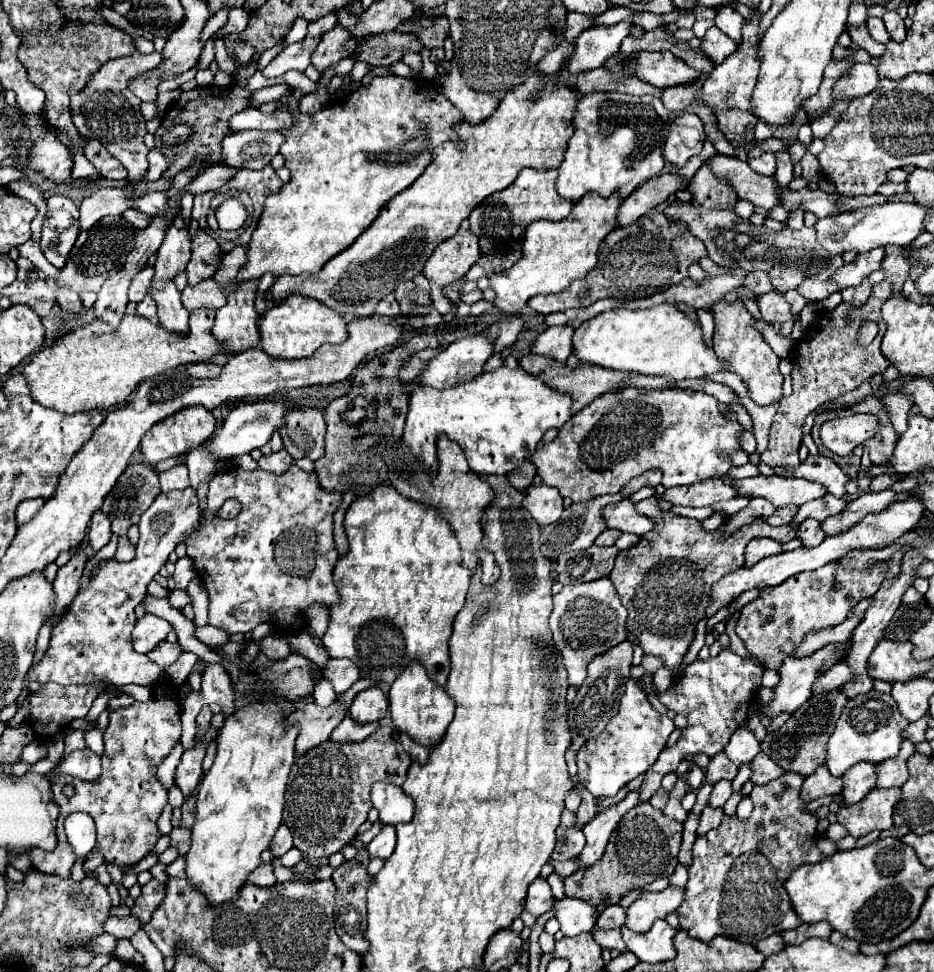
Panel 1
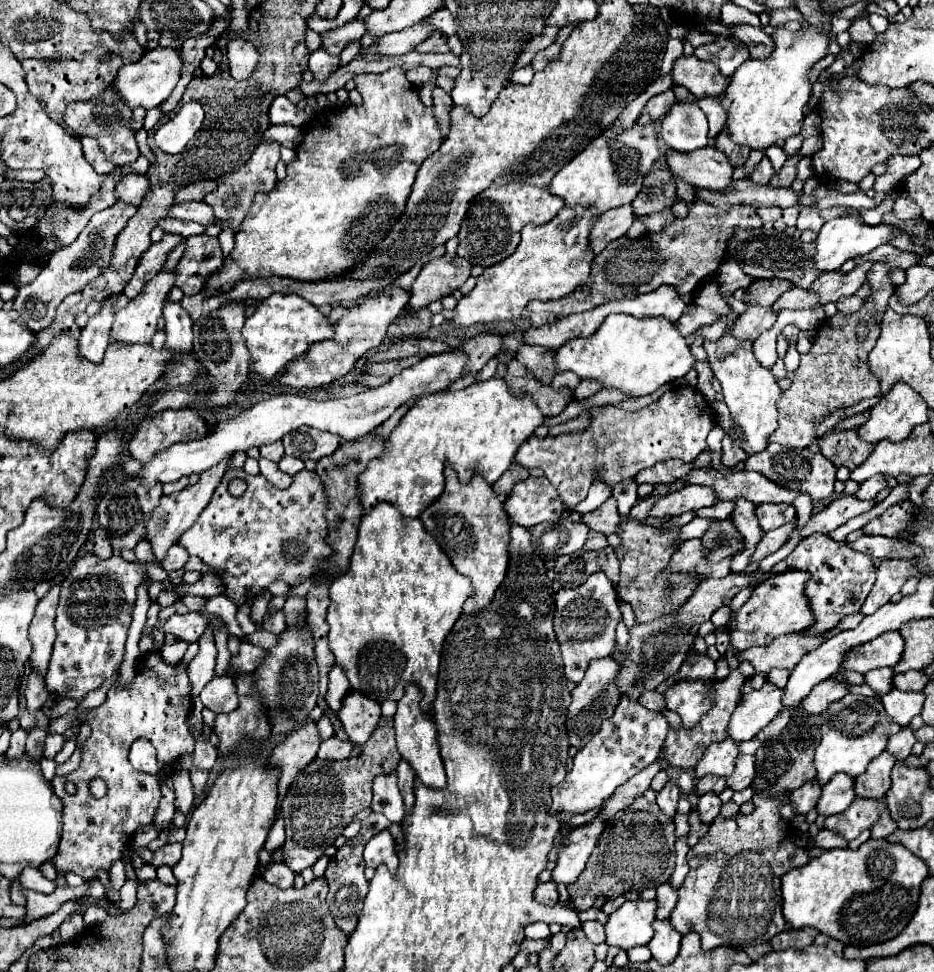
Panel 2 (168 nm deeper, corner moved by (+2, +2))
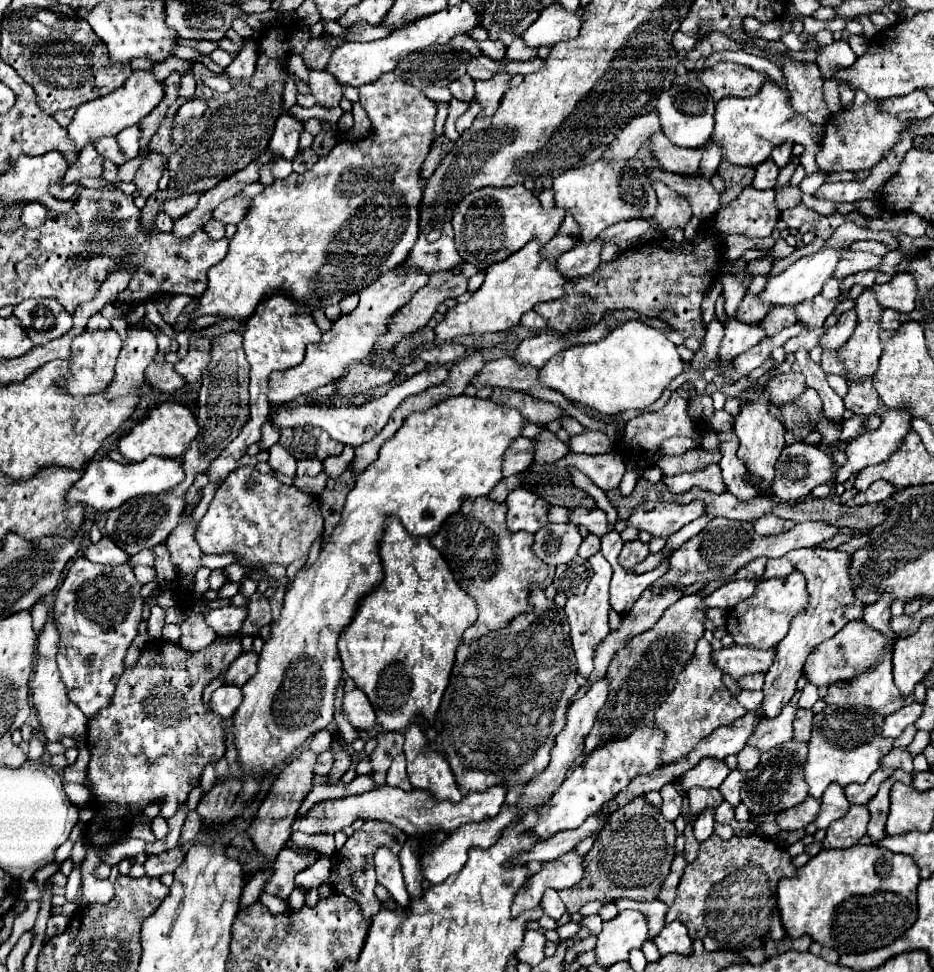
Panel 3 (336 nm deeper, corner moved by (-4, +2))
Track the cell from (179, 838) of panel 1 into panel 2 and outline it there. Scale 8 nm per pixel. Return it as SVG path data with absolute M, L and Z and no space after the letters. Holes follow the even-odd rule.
M168 843L168 845L164 845L162 849L158 849L154 853L150 865L152 867L160 867L160 865L172 867L178 861L178 857L180 857L180 849L182 849L182 843Z

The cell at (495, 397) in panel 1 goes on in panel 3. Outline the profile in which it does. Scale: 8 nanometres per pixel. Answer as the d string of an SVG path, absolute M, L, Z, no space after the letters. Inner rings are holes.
M470 395L450 397L426 411L412 413L396 435L380 447L378 459L356 477L356 485L346 497L340 525L334 529L324 551L320 551L318 561L312 567L298 571L284 597L282 615L272 625L270 639L262 647L258 673L242 687L244 701L234 713L232 733L238 749L238 761L248 773L268 775L274 765L286 761L296 747L332 721L334 691L342 675L342 661L336 653L336 641L342 627L350 623L358 601L382 581L382 567L376 547L384 531L384 517L398 517L406 531L414 537L432 537L432 533L440 529L442 521L460 509L462 497L476 499L494 489L494 485L502 479L504 451L522 435L524 425L526 421L520 417L518 409L508 409L498 401Z

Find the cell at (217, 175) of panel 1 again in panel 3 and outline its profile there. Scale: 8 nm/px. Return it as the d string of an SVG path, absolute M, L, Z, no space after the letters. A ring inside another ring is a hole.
M180 195L180 197L176 197L176 199L170 199L170 201L166 201L166 203L164 203L162 211L164 211L166 215L170 215L172 219L178 219L178 217L186 215L188 211L192 211L192 209L196 207L196 203L194 203L194 201L190 203L190 197L194 199L196 195Z

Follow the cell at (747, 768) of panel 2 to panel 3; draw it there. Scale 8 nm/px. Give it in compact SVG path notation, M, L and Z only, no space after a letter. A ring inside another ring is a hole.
M732 769L730 775L724 779L724 783L718 787L728 803L732 803L732 805L738 805L740 803L740 789L744 785L744 777L746 777L744 771Z

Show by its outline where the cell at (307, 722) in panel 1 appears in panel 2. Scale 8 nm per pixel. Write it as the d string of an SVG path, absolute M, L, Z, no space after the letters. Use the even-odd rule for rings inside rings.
M306 723L294 733L288 733L286 739L272 751L272 757L268 759L268 767L276 767L280 771L278 779L278 809L282 799L286 797L294 777L310 765L310 761L316 757L320 735L316 729L316 723Z

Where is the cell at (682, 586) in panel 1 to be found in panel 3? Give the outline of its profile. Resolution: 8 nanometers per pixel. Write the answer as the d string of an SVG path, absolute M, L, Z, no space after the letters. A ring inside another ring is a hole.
M634 539L634 541L624 543L624 549L622 549L618 561L620 561L620 565L622 565L628 573L634 573L634 567L636 567L638 563L642 563L648 555L650 555L648 545L642 543L640 539Z

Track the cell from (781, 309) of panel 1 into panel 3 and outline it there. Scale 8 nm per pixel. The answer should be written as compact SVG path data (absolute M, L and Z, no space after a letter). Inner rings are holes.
M728 319L726 335L720 343L720 359L734 359L740 353L754 347L766 333L760 329L760 323L744 323L738 319Z

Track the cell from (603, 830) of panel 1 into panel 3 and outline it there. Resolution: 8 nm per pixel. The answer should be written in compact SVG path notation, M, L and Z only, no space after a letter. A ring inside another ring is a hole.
M576 851L564 853L564 857L546 863L542 871L530 877L526 889L516 895L512 905L512 917L520 915L522 909L536 907L546 889L556 889L556 891L570 889L582 881L582 875L584 875L584 857L578 855Z

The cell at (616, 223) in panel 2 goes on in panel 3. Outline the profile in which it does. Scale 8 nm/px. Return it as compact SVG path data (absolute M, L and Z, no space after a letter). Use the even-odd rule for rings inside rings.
M600 237L590 243L580 241L574 249L570 249L558 257L558 269L568 279L584 277L584 275L592 273L600 265L602 245L604 245L604 239L600 239Z

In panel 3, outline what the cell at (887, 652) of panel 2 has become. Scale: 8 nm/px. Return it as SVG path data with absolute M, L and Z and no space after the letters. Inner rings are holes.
M848 621L834 637L828 641L820 643L806 659L804 665L804 675L808 677L810 683L822 687L822 685L832 685L840 679L852 679L870 667L876 667L878 661L882 661L884 653L888 653L888 637L884 637L880 631L872 629L870 625L864 625L864 621Z

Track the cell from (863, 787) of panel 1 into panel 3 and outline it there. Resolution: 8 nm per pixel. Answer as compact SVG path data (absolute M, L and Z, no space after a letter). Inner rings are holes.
M832 783L822 795L822 807L814 823L818 829L828 829L828 825L836 819L842 819L848 813L848 809L850 809L850 803L844 797L844 787Z

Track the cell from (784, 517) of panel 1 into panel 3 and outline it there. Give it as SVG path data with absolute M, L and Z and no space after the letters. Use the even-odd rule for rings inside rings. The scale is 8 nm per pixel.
M764 515L764 517L760 517L760 521L754 521L754 529L760 535L776 535L776 533L788 531L792 527L794 527L794 521L772 517L772 515Z

